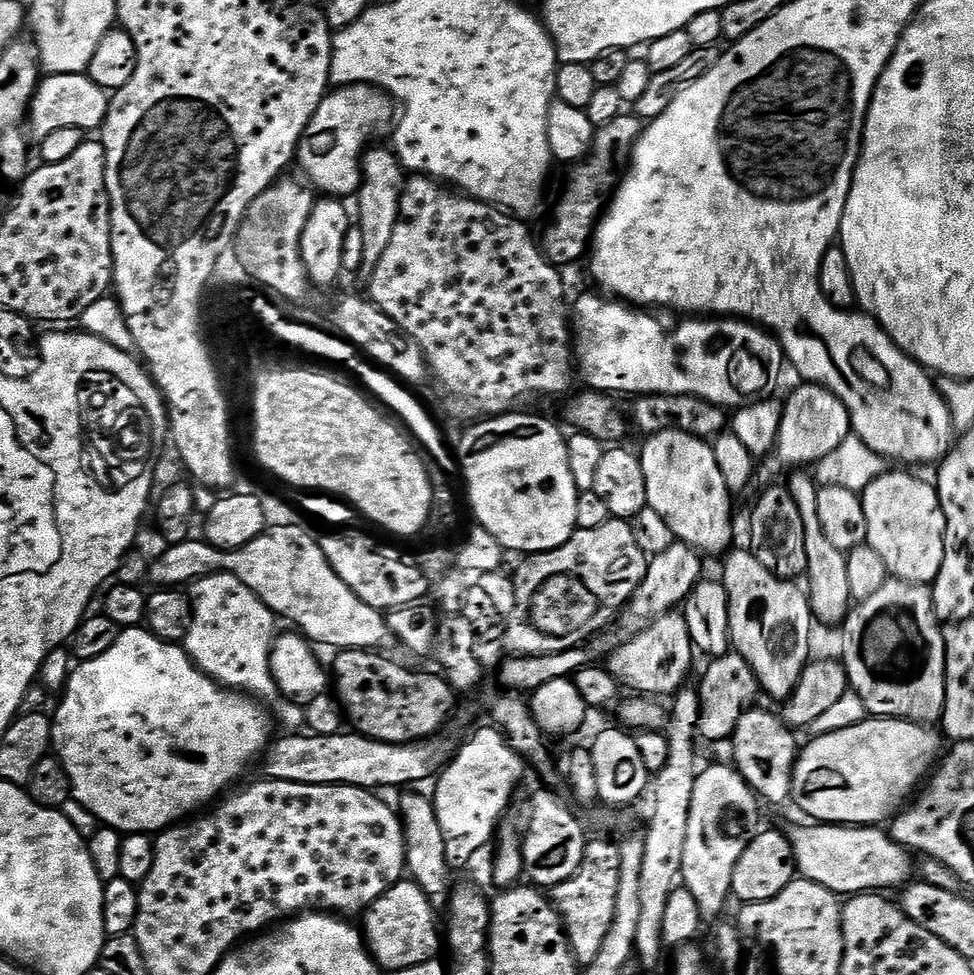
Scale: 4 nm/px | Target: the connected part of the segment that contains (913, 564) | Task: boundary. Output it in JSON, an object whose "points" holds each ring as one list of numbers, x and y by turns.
{"points":[[900,470,904,472,885,471,883,476,880,476,874,482,870,482,870,486,866,486,866,490,862,493,864,501,864,509,866,510,866,530,868,531,868,545,872,547,882,557,882,562,886,562,886,570,889,577,897,580,905,580,911,584,926,584,931,585,938,578,938,574,942,570,942,562,944,561,944,539,946,538,946,514,942,510,942,502,940,495,936,493,935,487,931,483,928,484,924,480,919,480,916,476,911,476,911,471]]}

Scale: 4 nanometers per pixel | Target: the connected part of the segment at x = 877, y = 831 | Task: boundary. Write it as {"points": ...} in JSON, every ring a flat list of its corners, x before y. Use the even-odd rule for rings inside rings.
{"points":[[819,822,804,824,796,824,786,832,794,850,797,873,803,879,818,882,818,886,826,886,826,890,844,898,862,892,888,890,884,888,899,889,913,879,913,853,897,842,883,827]]}

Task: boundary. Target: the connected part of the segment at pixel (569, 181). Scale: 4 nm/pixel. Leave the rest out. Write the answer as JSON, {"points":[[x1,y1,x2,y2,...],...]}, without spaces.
{"points":[[622,114,599,125,596,137,592,140,590,155,583,162,577,162,567,169,568,177,560,188,560,197,552,208,552,217,544,228,544,237,541,235,538,240,540,251,551,264,565,266,583,256,585,259,597,223,632,159,632,151,641,131,642,121,635,114]]}

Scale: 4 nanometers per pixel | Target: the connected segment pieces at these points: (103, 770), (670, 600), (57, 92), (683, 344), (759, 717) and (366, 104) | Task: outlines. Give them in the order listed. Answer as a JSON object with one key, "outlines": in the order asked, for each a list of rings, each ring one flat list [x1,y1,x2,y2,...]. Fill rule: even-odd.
{"outlines":[[[144,626,123,629,120,637,114,642,114,646,106,650,106,654,98,654,98,658,77,663,73,667,71,676,68,677,67,684,64,685,62,699,64,701,56,708,56,716,51,717,52,748,56,750,60,748,58,759,72,783,72,799,86,806,86,810,90,810,90,814,94,814,101,825,115,828,121,834,133,832,159,834,165,828,170,828,174,824,181,823,185,818,199,813,201,809,211,805,217,798,223,797,233,787,231,784,255,762,256,755,258,760,274,736,272,734,273,717,269,709,268,712,264,709,267,707,259,699,243,691,229,690,217,684,205,672,197,668,180,644,168,644]],[[679,542,672,543,670,550,662,550,662,554,651,557,646,578,642,578,638,590,634,590,634,594,628,599,618,617,621,637,627,638,641,632,668,611,679,609,694,590,694,586,702,579,702,560,701,553,695,548]],[[48,74,41,79,32,99,32,107,28,113,27,127,33,141,45,140,58,130,66,130,70,126,80,128,86,134,91,128,103,129,104,120,108,117,109,93,98,86,87,74]],[[588,292,585,296,580,296,570,308,570,335,572,347,574,349,574,360,578,365,578,376,585,380,587,387,594,392,605,394,617,394,616,392,632,392,641,396,655,396,656,394,666,394,667,396,697,396,703,400,709,400,711,404,718,404,725,410,735,410,742,408,746,404,751,404,753,400,758,400,769,395,768,392,780,380,780,360,782,364,782,349,775,336,771,332,739,318,688,318,685,324,677,326,673,332,668,332,663,336,660,333,660,324,652,316,647,316,647,311,636,306,629,306,624,302,617,302,612,298,605,298,603,295,595,296]],[[749,707,738,720,738,726,730,737,734,767,740,777,752,787,761,801,772,804,789,803,792,800,792,771,798,755,797,733,784,723,779,715,764,708]],[[346,84,325,95,296,149,296,160,304,167,303,175,317,193,328,198,345,198,359,189,360,162,369,147,368,139,378,135,383,124,393,123,392,108,392,97,371,84]]]}

